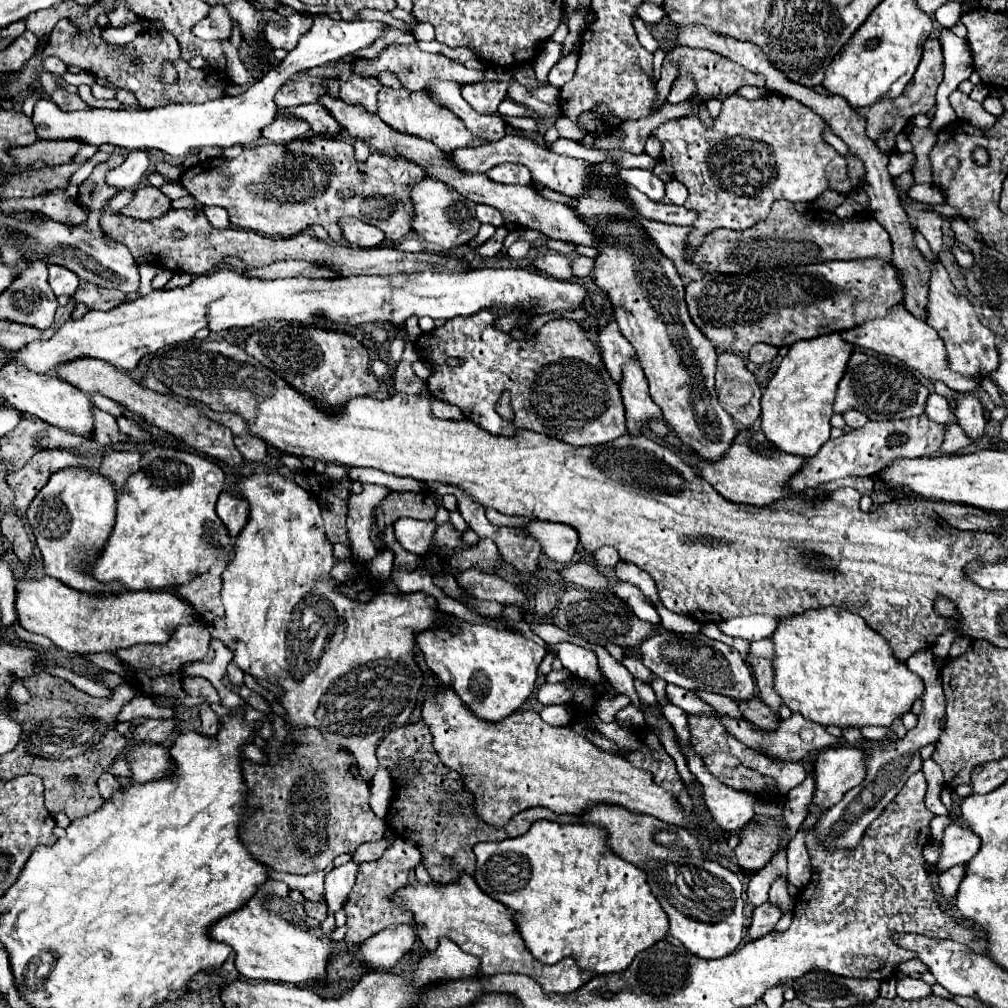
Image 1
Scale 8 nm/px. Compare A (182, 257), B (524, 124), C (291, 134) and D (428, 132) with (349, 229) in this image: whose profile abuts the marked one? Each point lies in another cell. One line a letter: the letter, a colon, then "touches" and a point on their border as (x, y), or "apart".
A: touches (352, 246)
B: apart
C: apart
D: apart

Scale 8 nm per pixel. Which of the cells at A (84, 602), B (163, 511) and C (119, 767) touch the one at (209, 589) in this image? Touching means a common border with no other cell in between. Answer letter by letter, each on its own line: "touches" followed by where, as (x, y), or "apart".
A: touches (187, 602)
B: touches (200, 574)
C: apart

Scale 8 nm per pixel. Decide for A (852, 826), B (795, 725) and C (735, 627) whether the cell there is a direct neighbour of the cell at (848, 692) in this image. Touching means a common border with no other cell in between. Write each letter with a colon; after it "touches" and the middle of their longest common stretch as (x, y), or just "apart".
A: touches (919, 676)
B: touches (808, 718)
C: touches (774, 628)

